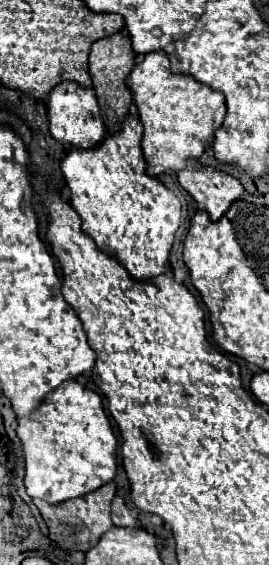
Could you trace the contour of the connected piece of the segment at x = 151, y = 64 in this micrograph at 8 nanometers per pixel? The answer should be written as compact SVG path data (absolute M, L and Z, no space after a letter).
M152 51L134 67L128 79L138 115L144 125L142 151L148 165L148 175L158 177L164 171L186 167L186 159L198 159L214 139L214 129L222 125L226 103L222 93L202 85L190 75L176 75L170 69L170 59L164 51Z

